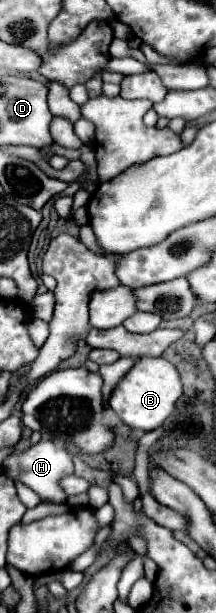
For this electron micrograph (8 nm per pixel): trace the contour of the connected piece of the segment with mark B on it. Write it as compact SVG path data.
M143 356L117 384L117 390L113 390L109 406L129 428L149 432L159 428L167 420L179 396L181 396L181 378L177 374L177 368L165 358Z

